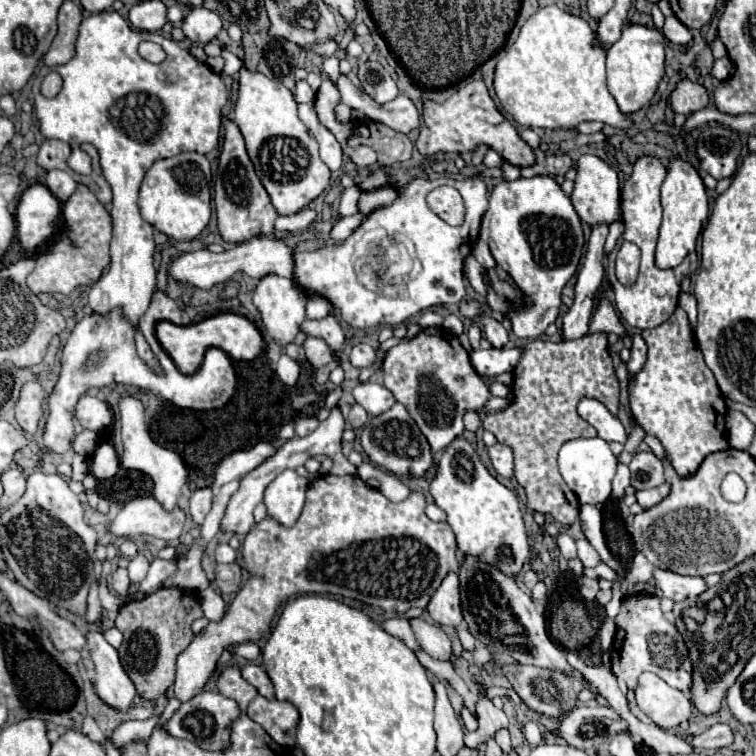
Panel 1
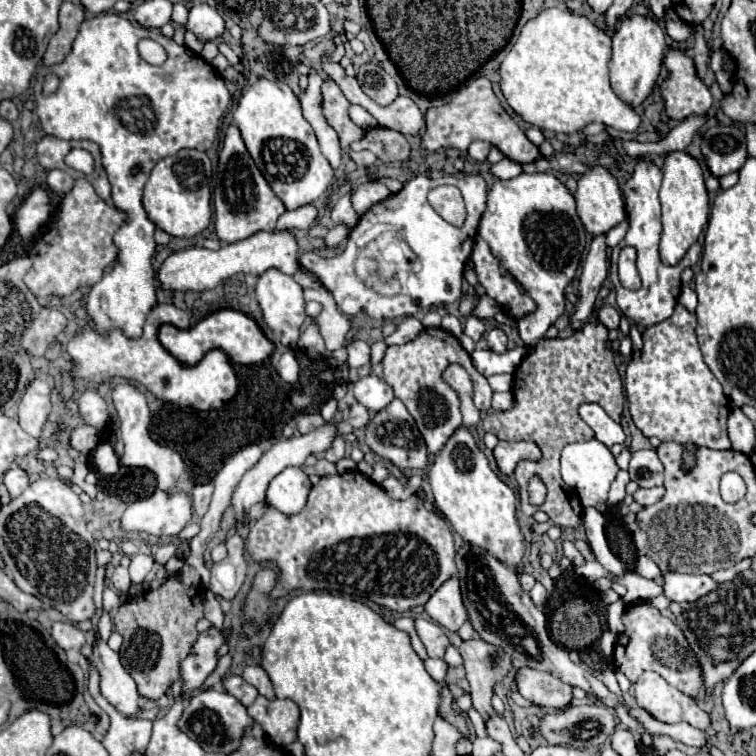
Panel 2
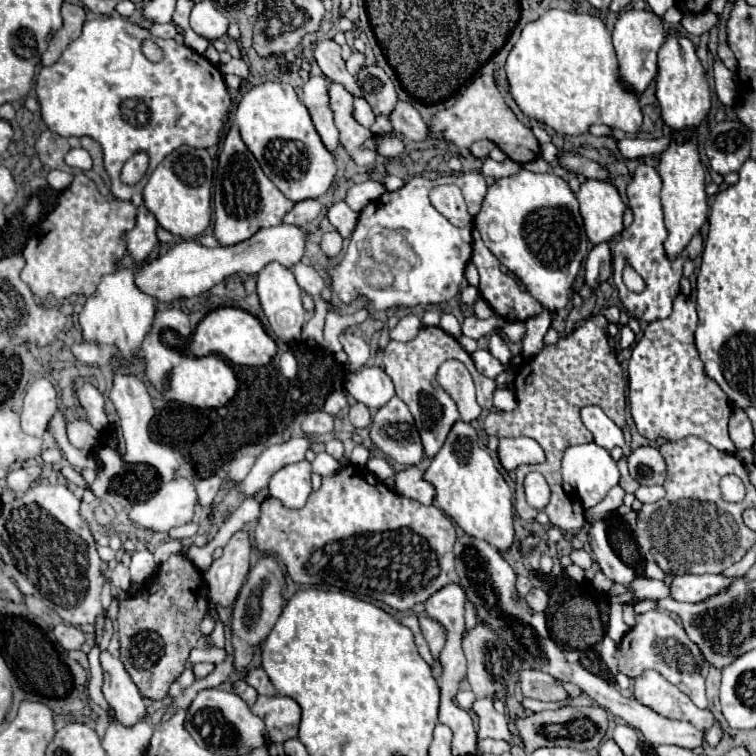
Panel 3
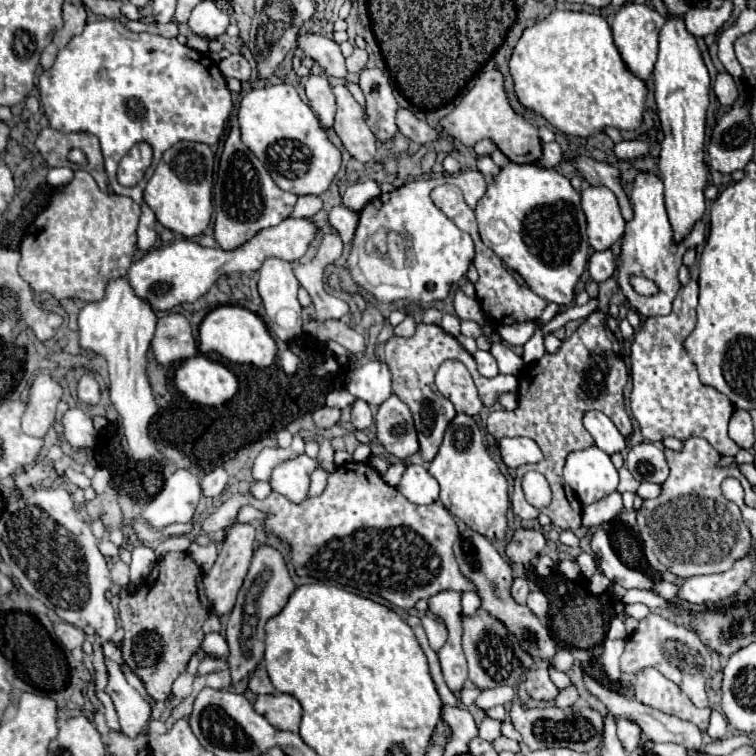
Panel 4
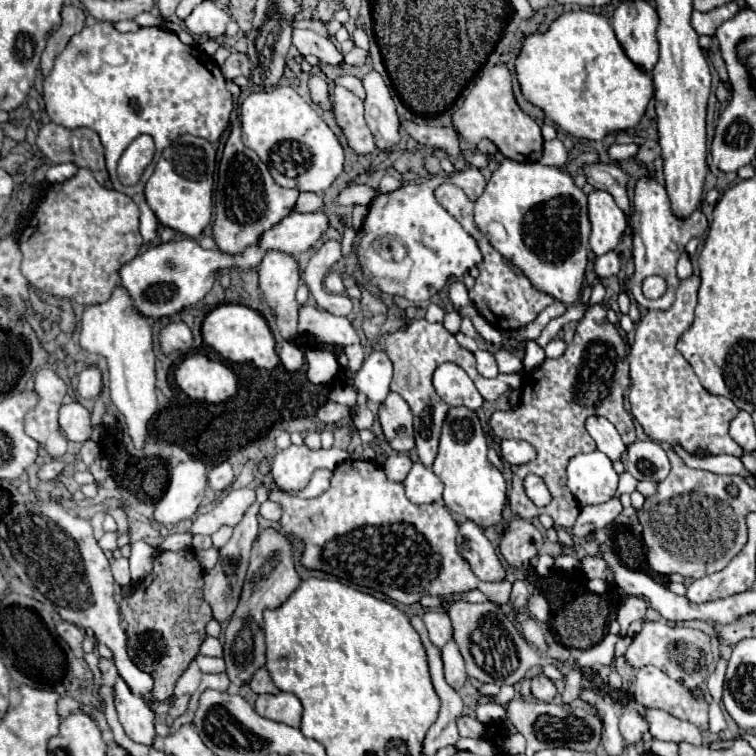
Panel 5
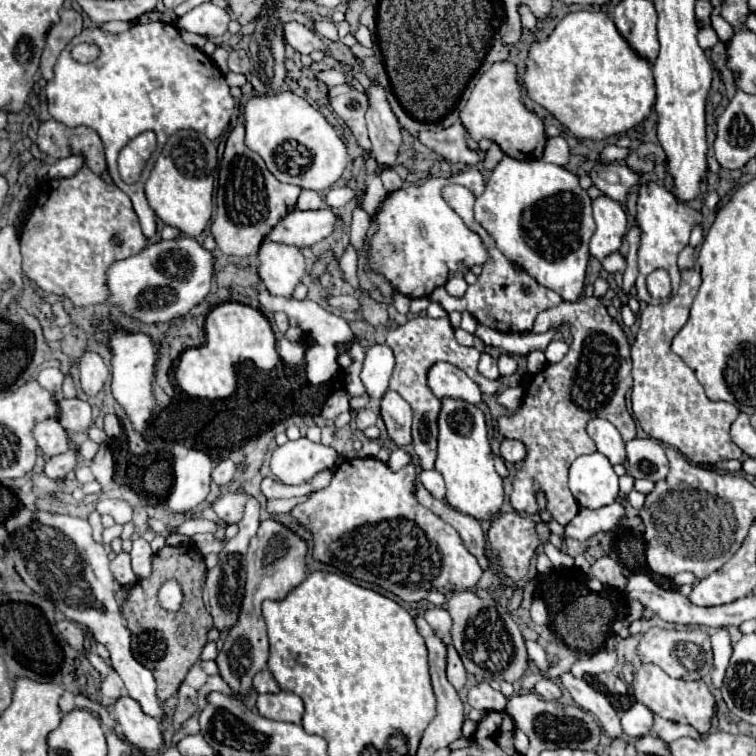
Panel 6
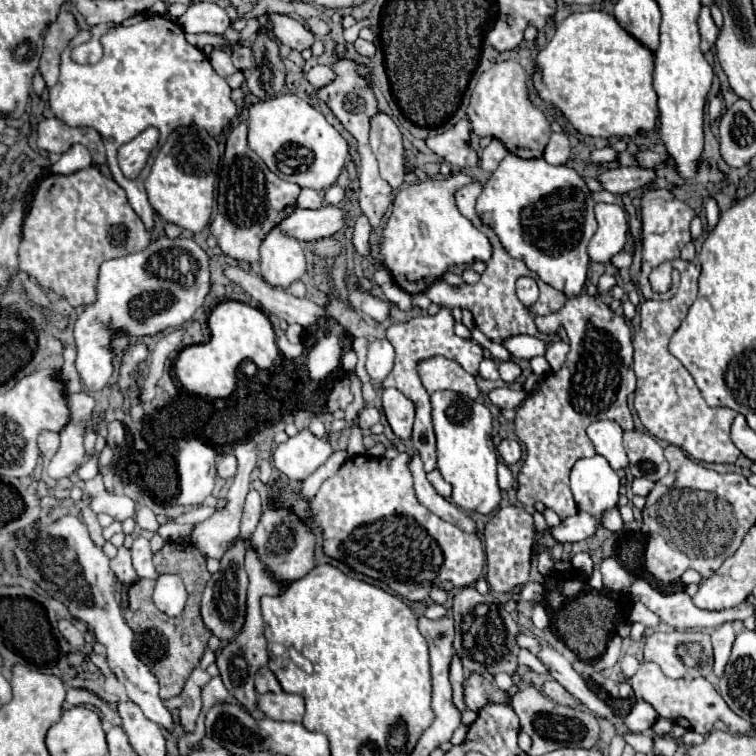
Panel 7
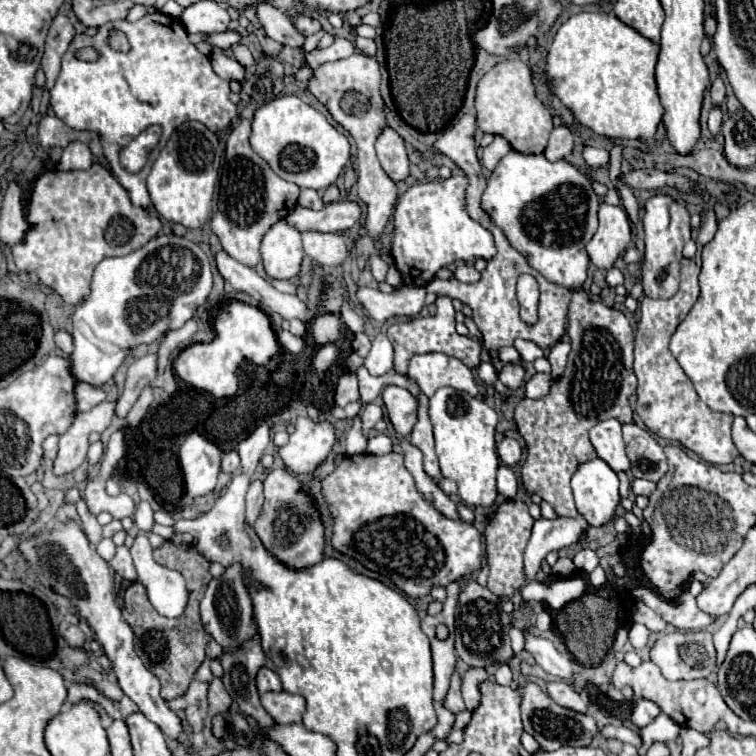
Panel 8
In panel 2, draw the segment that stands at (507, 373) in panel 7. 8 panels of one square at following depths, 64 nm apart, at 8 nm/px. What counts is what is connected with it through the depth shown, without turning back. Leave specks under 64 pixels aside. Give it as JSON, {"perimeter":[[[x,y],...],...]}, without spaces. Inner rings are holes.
{"perimeter":[[[492,326],[492,328],[486,332],[486,342],[488,342],[488,346],[490,346],[494,352],[498,352],[498,354],[506,352],[506,342],[508,342],[508,338],[506,338],[506,334],[504,334],[502,328]]]}

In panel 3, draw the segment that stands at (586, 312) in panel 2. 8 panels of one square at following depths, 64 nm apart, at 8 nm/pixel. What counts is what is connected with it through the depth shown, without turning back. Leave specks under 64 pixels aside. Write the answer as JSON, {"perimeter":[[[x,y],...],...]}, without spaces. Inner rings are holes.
{"perimeter":[[[606,242],[596,244],[584,264],[584,282],[588,288],[592,288],[594,292],[598,290],[598,286],[608,280],[612,274],[612,254]]]}

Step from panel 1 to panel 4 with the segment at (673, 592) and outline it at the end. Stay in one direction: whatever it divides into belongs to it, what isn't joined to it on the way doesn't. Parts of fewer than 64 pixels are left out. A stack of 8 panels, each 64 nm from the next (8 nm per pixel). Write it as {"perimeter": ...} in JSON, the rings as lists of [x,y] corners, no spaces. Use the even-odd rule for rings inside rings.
{"perimeter":[[[744,556],[728,572],[686,578],[678,586],[676,598],[686,600],[690,604],[710,604],[716,600],[724,600],[746,586],[752,576],[752,568],[754,560],[750,556]]]}

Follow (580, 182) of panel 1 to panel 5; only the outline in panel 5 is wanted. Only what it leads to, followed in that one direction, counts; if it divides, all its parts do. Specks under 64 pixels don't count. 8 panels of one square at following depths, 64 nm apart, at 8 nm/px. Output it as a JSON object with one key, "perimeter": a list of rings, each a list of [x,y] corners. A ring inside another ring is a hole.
{"perimeter":[[[592,190],[588,194],[588,216],[592,224],[592,252],[598,256],[614,250],[628,226],[628,220],[606,190]]]}

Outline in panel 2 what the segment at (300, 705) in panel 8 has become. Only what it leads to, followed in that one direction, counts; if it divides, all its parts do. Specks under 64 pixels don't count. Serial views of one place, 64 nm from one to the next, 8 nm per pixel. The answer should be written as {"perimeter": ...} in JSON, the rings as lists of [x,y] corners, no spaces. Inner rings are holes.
{"perimeter":[[[258,696],[246,710],[250,718],[254,718],[254,722],[266,730],[274,744],[288,746],[296,740],[300,710],[292,700],[268,700],[264,696]]]}

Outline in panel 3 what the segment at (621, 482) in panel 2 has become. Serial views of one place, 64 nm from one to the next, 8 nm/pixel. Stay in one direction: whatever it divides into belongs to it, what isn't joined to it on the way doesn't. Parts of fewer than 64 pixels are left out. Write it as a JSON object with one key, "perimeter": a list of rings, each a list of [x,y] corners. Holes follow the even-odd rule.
{"perimeter":[[[616,484],[616,486],[606,494],[606,498],[604,498],[598,506],[586,510],[586,520],[590,522],[590,518],[604,518],[604,516],[608,516],[610,512],[618,510],[618,508],[622,506],[622,498],[624,498],[624,490],[622,490],[620,484]]]}

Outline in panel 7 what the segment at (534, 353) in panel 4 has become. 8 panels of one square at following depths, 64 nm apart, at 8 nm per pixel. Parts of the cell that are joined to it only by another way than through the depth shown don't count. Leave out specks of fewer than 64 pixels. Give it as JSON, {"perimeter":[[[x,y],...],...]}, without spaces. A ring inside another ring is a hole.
{"perimeter":[[[534,356],[530,360],[530,366],[532,366],[532,372],[538,374],[538,376],[544,376],[544,374],[550,372],[550,364],[548,364],[548,360],[544,356]]]}

